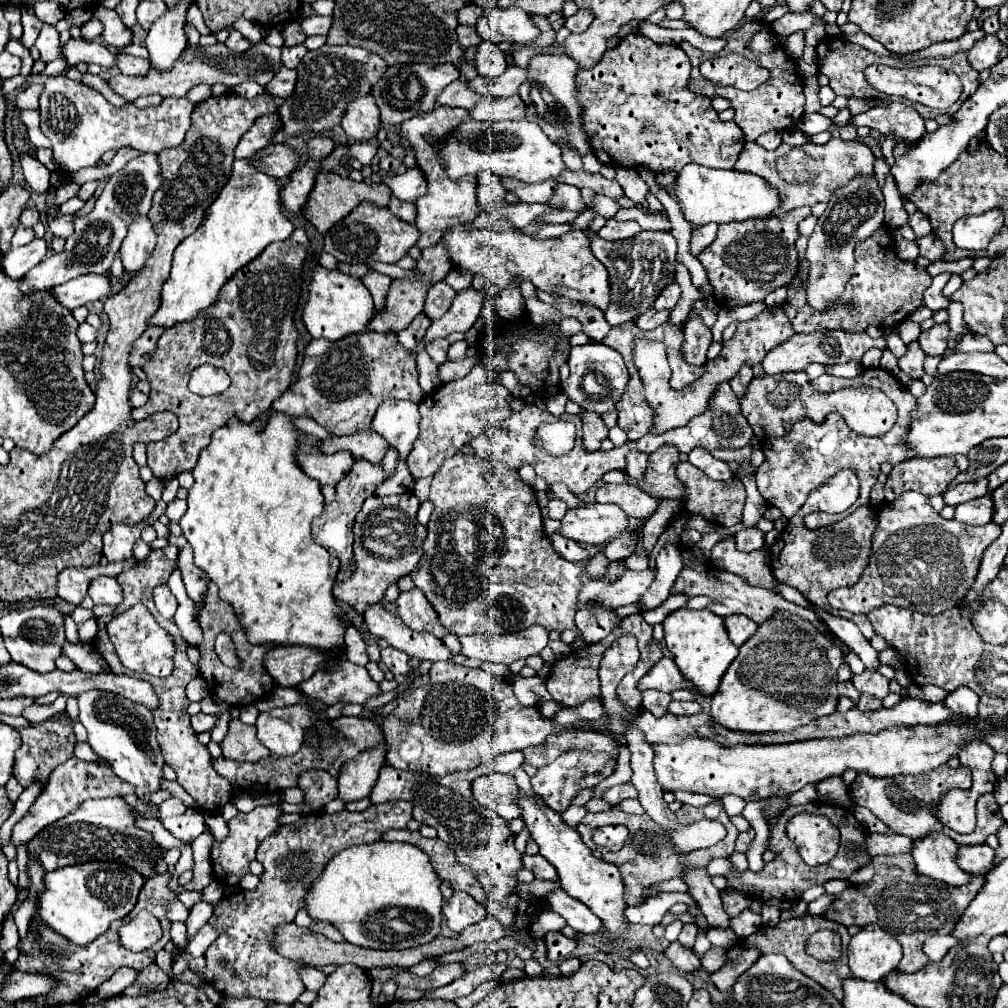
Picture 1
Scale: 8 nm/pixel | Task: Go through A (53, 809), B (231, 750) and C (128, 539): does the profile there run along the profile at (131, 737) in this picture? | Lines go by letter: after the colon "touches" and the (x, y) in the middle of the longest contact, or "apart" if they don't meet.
A: touches (121, 778)
B: apart
C: apart

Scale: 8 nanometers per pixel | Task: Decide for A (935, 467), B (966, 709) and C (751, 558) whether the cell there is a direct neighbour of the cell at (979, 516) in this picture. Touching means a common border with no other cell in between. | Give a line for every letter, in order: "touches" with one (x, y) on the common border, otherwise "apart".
A: apart
B: apart
C: apart

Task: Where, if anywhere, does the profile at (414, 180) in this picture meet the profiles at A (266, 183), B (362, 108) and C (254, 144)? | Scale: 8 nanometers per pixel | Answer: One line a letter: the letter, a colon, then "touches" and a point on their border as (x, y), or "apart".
A: apart
B: apart
C: apart

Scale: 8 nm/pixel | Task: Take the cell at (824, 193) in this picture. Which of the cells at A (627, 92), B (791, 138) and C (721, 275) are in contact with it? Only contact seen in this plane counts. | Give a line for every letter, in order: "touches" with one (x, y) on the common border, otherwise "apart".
A: touches (739, 154)
B: touches (794, 146)
C: touches (783, 212)

